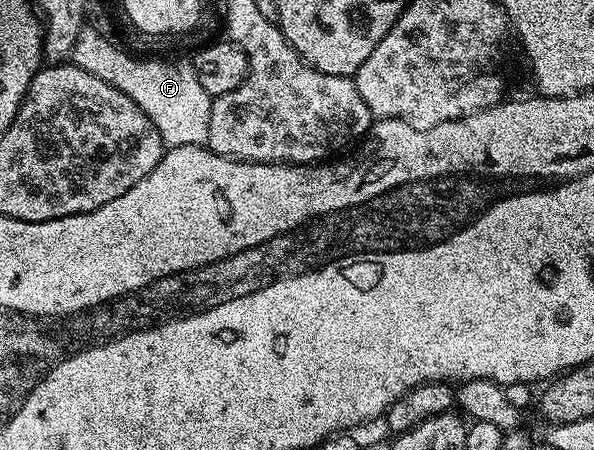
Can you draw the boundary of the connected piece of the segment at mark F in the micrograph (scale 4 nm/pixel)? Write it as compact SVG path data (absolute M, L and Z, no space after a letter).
M85 28L77 36L77 44L73 44L70 61L85 68L85 72L93 72L93 76L105 80L105 84L113 84L113 88L125 92L125 96L149 116L164 147L204 145L209 136L211 97L197 81L194 65L190 61L158 62L155 58L134 58L115 44L94 28Z

